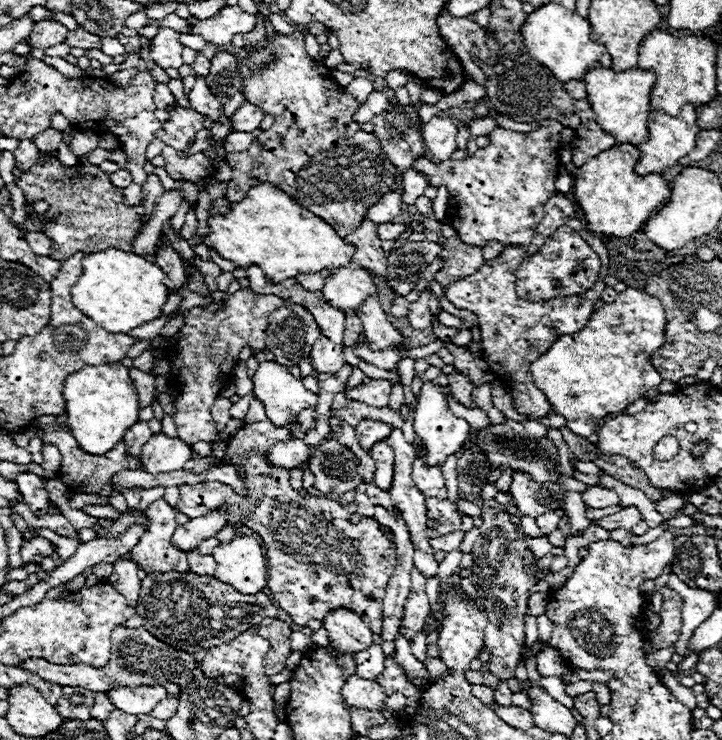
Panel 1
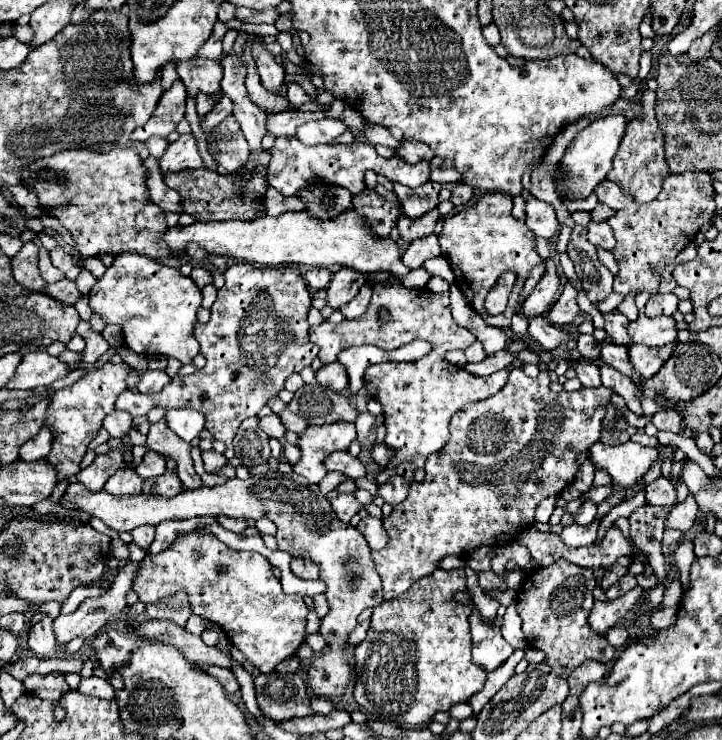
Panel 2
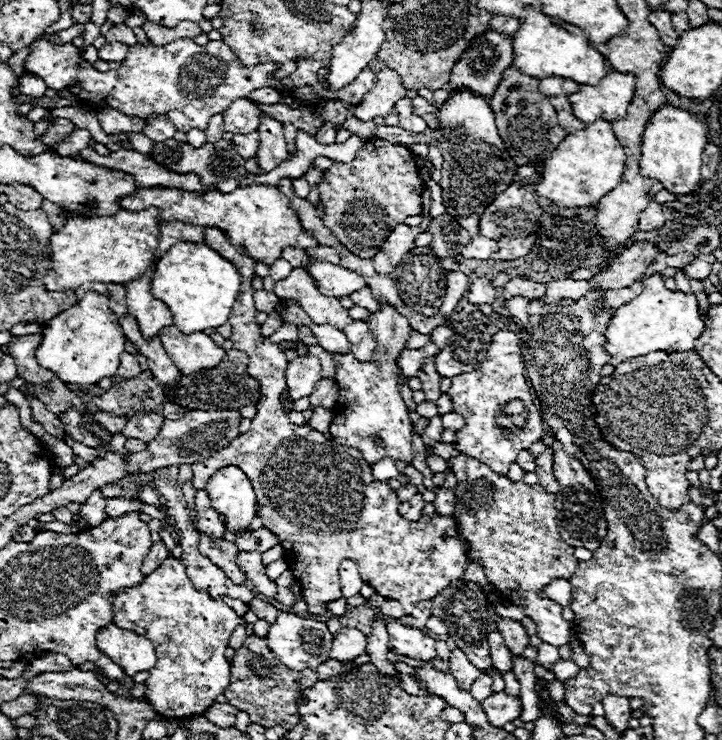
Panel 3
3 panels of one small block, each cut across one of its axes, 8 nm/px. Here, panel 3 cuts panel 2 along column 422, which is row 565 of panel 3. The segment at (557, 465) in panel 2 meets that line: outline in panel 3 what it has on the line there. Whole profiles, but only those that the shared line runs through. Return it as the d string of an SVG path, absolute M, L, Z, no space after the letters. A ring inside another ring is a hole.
M462 452L450 460L450 470L454 472L458 480L456 484L458 508L454 512L456 532L470 546L468 548L470 562L480 562L488 582L494 584L500 594L508 594L508 604L524 608L524 614L538 624L538 636L546 644L552 644L552 646L568 644L572 634L570 634L570 626L562 618L562 606L542 596L542 588L546 584L550 584L554 578L570 578L578 566L578 560L574 558L574 548L568 546L558 534L556 508L554 508L556 496L552 496L550 492L544 492L540 484L530 486L530 484L524 484L522 480L516 484L508 476L500 476L492 472L492 468L464 456Z

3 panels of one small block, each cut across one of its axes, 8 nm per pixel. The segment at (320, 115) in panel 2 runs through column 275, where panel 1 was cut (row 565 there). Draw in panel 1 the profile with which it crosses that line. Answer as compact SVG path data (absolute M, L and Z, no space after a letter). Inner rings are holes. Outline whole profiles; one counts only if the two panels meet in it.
M117 560L114 563L114 574L108 578L112 588L120 592L128 606L138 604L138 592L140 592L140 578L138 578L138 568L132 560Z

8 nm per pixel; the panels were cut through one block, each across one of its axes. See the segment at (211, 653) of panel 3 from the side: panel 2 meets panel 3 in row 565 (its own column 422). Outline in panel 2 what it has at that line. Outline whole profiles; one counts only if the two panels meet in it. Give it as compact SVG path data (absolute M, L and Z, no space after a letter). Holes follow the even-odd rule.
M278 136L274 146L268 150L270 152L270 162L268 162L268 184L282 192L284 196L294 196L300 188L308 186L310 180L322 178L328 184L338 184L348 188L352 194L358 194L366 188L364 184L364 172L374 170L376 174L384 174L392 182L406 184L410 188L416 188L428 180L430 174L430 164L428 162L418 162L418 164L408 164L398 158L382 158L376 154L374 146L366 142L352 142L352 144L316 144L316 146L306 146L296 140L296 136Z

